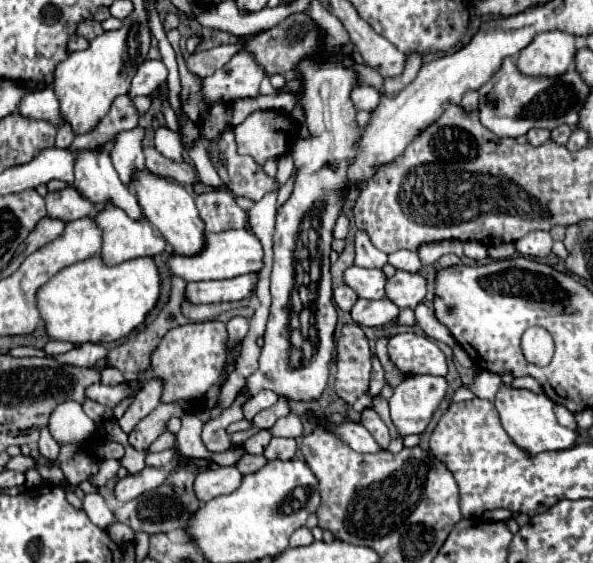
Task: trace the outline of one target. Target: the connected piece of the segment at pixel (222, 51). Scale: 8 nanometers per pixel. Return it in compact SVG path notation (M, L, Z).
M240 40L238 44L226 44L226 46L216 46L212 50L202 50L202 52L194 52L188 56L186 66L194 76L210 76L214 74L218 68L222 68L232 54L236 54L238 50L244 50L244 42Z

